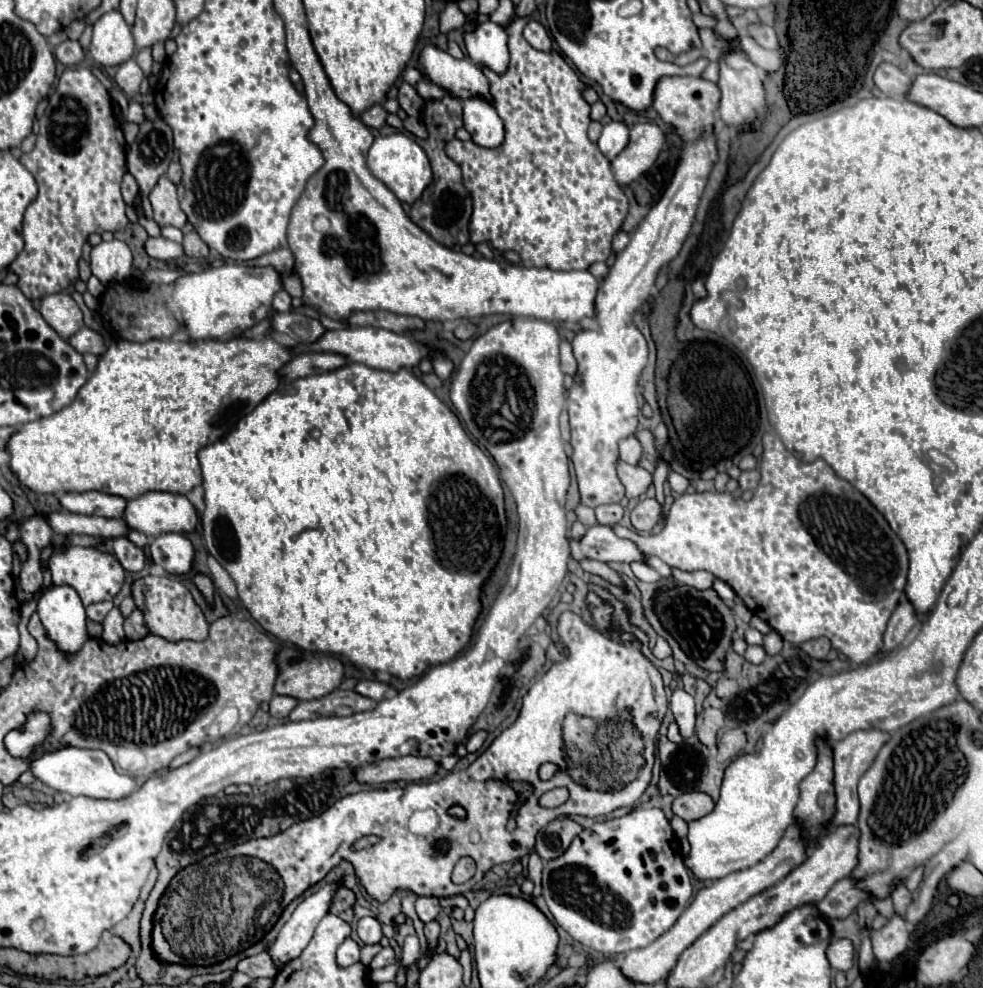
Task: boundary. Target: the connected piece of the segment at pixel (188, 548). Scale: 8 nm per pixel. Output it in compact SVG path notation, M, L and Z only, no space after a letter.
M161 534L151 542L151 558L165 572L183 576L193 570L195 550L183 534Z

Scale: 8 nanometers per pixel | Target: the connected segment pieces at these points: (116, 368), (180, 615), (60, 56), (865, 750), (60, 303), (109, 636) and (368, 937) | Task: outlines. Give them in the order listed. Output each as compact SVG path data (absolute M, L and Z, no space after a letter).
M239 338L239 340L227 340L227 344L223 344L223 340L199 340L199 344L177 342L177 340L147 340L147 342L113 340L107 354L103 354L99 358L97 370L91 374L87 384L79 390L77 398L69 406L55 412L53 416L19 426L17 434L11 436L11 440L7 444L7 452L11 454L11 470L17 474L17 478L27 488L31 488L33 492L39 492L39 494L97 490L97 492L123 496L127 500L131 500L131 496L141 496L143 492L151 492L151 490L187 494L195 486L203 484L203 474L199 472L199 462L197 462L199 448L205 448L207 444L215 444L215 440L221 440L223 436L227 436L227 432L231 432L231 428L235 428L235 424L239 422L239 416L247 416L247 412L251 412L251 408L255 408L255 404L259 404L259 400L263 400L263 396L269 396L283 382L283 378L279 378L279 370L289 360L293 360L291 348L275 342L273 338L263 338L263 340Z
M145 576L145 578L133 580L131 596L133 596L135 608L143 612L147 634L163 636L165 640L171 640L171 642L179 642L179 640L203 642L207 638L209 624L205 620L203 610L195 604L191 592L175 578L171 578L171 576Z
M65 40L55 48L55 58L65 66L75 66L85 58L85 52L77 40Z
M853 732L851 736L839 740L839 744L833 746L833 760L835 760L835 794L837 794L837 814L833 818L833 826L839 824L855 824L859 816L859 796L855 792L859 776L867 772L867 768L873 764L875 756L879 754L879 748L889 740L887 732Z
M65 292L45 296L39 312L63 340L69 340L75 332L79 332L79 328L83 328L83 312Z
M113 608L105 622L103 622L103 634L101 640L107 644L119 644L119 640L125 640L125 632L123 632L123 616L119 612L119 608Z
M367 916L367 918L361 918L357 922L357 934L359 938L363 940L363 944L379 944L379 940L383 938L381 934L381 924L377 918L373 916Z

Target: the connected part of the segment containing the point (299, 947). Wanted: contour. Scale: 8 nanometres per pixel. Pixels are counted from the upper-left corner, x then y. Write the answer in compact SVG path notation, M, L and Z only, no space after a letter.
M327 884L317 894L307 896L297 906L291 920L283 926L275 944L269 948L269 954L271 954L277 970L283 968L283 964L287 964L287 960L297 958L305 950L317 924L329 912L329 904L333 900L335 890L337 890L335 884Z

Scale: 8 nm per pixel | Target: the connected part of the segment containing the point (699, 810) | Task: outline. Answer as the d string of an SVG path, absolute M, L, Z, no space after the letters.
M691 792L691 794L681 794L673 800L673 814L683 818L685 822L699 820L707 816L707 812L713 812L715 802L701 792Z

